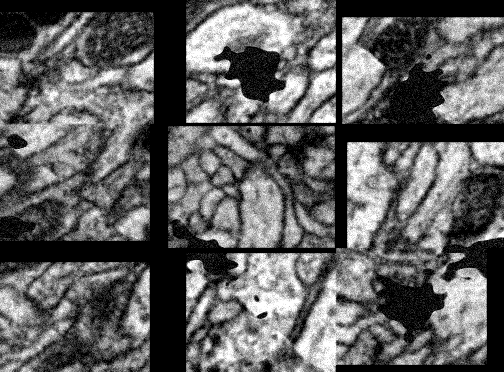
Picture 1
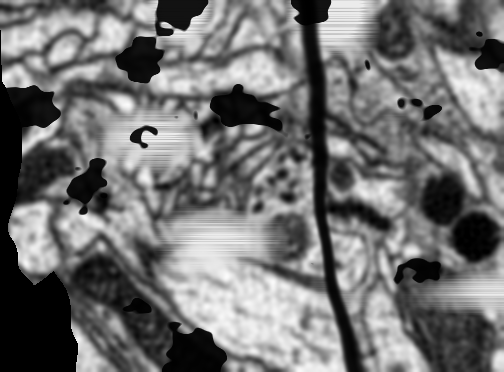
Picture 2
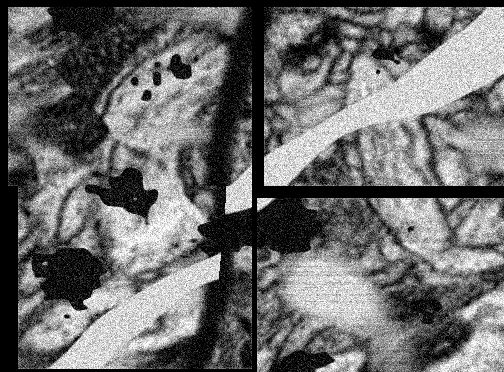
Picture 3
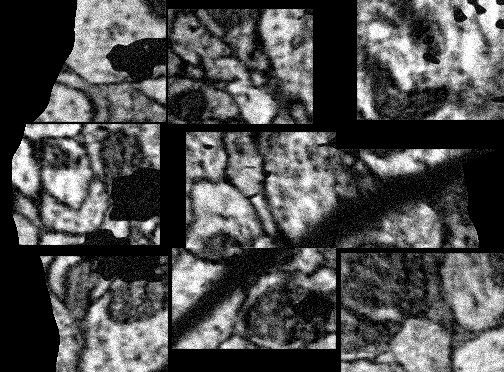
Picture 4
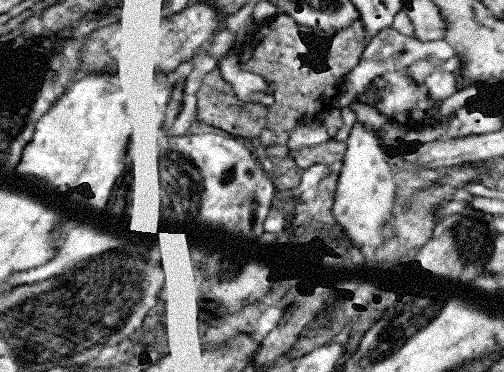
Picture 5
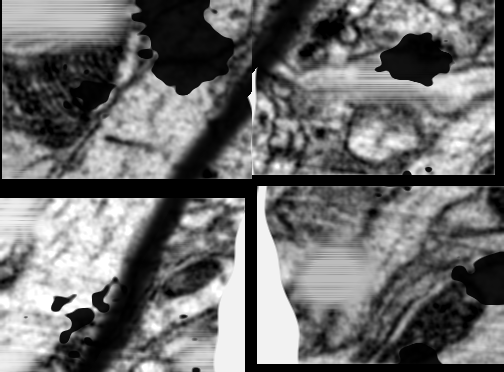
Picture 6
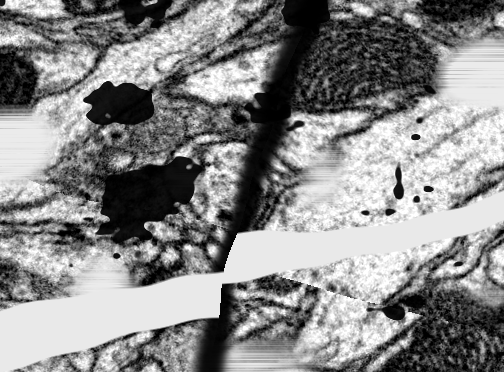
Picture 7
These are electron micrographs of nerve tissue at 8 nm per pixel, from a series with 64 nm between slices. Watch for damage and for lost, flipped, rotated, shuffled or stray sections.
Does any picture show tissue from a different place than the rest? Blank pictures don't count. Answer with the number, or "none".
4

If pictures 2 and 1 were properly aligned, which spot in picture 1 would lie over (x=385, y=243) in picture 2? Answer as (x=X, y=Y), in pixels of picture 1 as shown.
(x=56, y=88)

